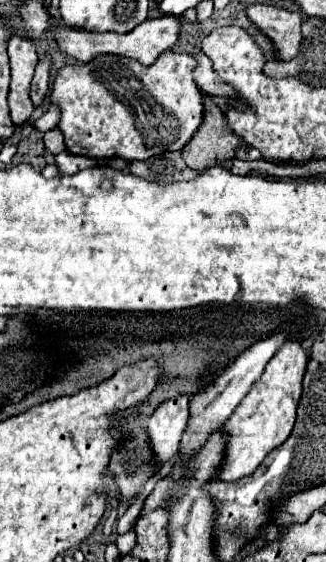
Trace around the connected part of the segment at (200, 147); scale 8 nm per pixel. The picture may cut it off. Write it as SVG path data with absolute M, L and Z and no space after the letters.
M207 93L203 95L205 115L203 115L203 127L195 133L195 139L183 147L181 155L185 163L191 169L207 169L211 165L217 165L225 159L233 159L235 147L243 145L241 139L237 139L225 125L221 109L213 103L213 97Z

